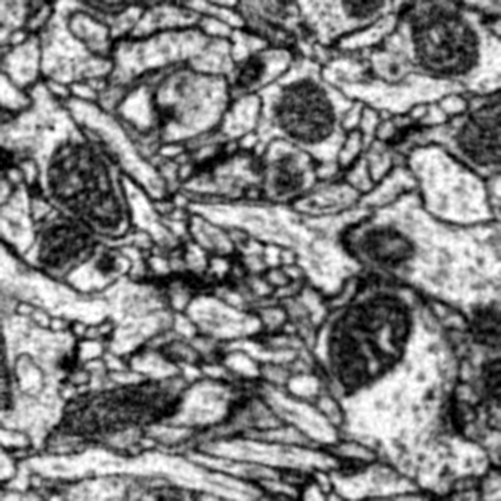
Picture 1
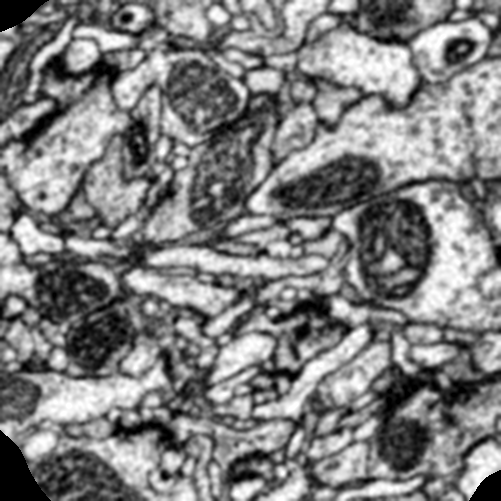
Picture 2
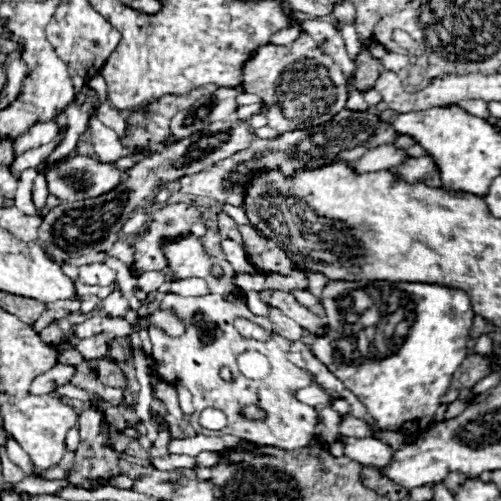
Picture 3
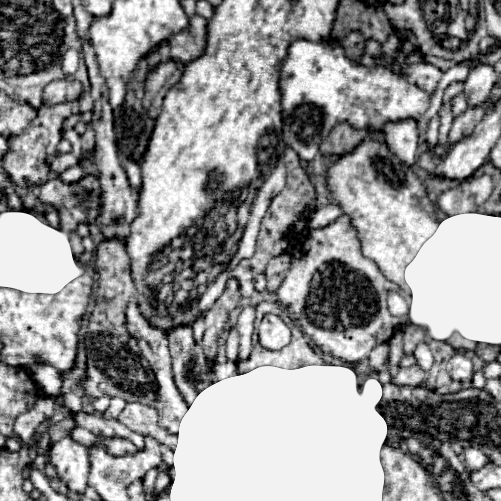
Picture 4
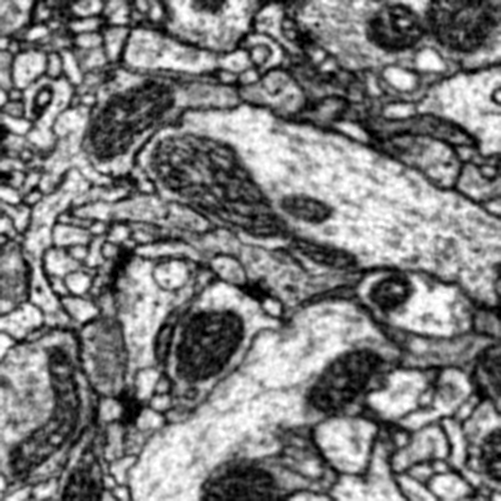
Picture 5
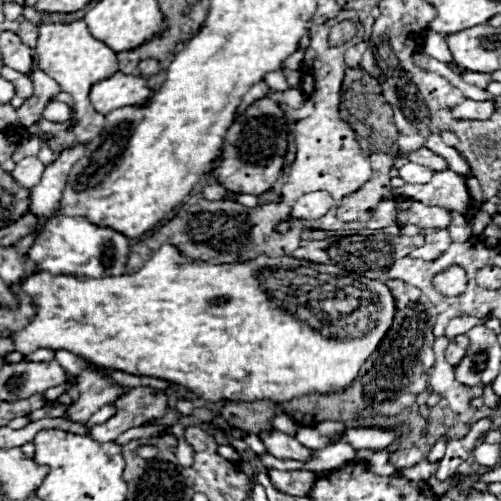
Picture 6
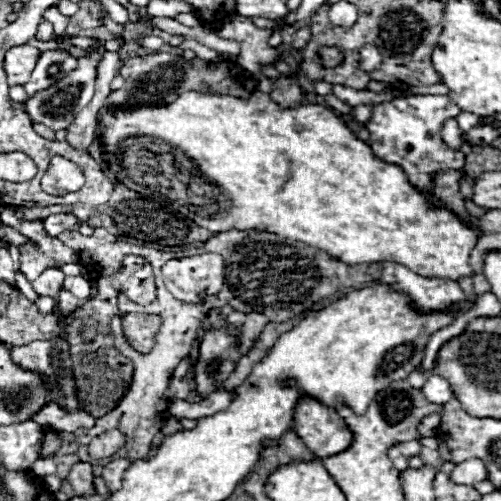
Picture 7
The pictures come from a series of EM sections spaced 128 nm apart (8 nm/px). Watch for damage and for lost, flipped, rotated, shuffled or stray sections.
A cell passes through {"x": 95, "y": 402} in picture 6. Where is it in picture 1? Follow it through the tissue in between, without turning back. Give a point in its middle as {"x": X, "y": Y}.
{"x": 339, "y": 197}

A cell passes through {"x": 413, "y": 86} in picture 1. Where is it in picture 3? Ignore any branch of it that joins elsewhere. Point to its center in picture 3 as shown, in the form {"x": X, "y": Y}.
{"x": 452, "y": 89}

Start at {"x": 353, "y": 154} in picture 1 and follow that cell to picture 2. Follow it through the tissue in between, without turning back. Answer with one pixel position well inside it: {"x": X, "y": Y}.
{"x": 266, "y": 80}

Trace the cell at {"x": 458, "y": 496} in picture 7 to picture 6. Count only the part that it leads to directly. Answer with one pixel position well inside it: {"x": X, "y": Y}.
{"x": 23, "y": 88}

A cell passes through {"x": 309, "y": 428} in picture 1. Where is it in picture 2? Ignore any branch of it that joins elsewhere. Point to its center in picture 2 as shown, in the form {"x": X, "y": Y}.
{"x": 429, "y": 357}

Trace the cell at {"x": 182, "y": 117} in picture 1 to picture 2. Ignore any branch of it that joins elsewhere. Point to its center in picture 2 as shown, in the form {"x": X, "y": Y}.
{"x": 103, "y": 186}

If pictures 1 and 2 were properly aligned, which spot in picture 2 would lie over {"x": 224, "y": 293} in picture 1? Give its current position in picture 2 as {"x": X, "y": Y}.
{"x": 261, "y": 304}

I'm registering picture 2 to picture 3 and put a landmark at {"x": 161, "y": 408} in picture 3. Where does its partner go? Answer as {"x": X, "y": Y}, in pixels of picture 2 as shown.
{"x": 274, "y": 430}

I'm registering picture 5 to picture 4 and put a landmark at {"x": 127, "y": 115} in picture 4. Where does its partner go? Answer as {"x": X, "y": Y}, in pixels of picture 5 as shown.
{"x": 381, "y": 125}

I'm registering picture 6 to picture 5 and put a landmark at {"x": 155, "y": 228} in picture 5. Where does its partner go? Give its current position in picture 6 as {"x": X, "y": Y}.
{"x": 344, "y": 239}

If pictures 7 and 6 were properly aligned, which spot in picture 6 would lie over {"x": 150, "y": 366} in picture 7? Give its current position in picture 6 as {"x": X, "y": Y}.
{"x": 320, "y": 118}

